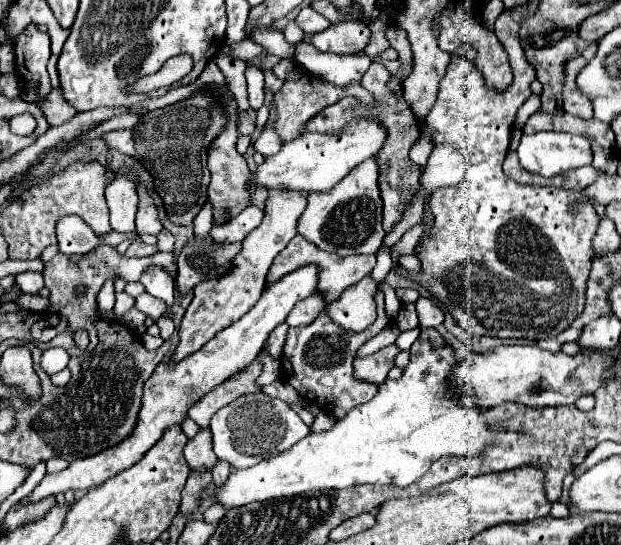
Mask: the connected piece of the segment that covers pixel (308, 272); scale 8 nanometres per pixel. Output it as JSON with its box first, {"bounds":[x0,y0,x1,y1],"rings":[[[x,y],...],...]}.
{"bounds":[22,264,318,502],"rings":[[[316,264],[300,266],[294,272],[280,278],[278,282],[274,282],[272,286],[268,286],[262,292],[262,298],[256,302],[256,306],[248,314],[244,314],[238,322],[234,322],[232,326],[218,332],[218,336],[214,336],[214,340],[210,340],[198,352],[194,352],[194,356],[188,356],[186,360],[182,360],[178,364],[168,364],[166,360],[160,362],[158,368],[154,370],[154,374],[144,384],[142,406],[140,406],[138,420],[136,420],[132,434],[128,438],[124,438],[122,442],[118,442],[116,446],[110,446],[94,456],[74,460],[66,470],[62,470],[58,474],[46,474],[44,480],[38,484],[38,488],[22,502],[36,502],[50,494],[66,492],[70,488],[88,490],[88,488],[94,488],[94,486],[102,484],[104,480],[112,478],[120,470],[136,464],[154,446],[154,442],[160,440],[160,436],[168,428],[168,424],[180,422],[186,416],[188,408],[202,398],[202,394],[206,394],[212,388],[216,388],[218,384],[222,384],[226,378],[236,374],[240,368],[248,366],[258,356],[262,346],[266,344],[270,332],[276,326],[284,324],[288,312],[300,300],[314,294],[316,286],[318,286],[318,266]]]}

